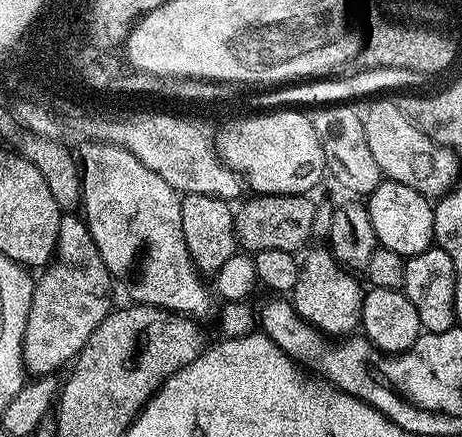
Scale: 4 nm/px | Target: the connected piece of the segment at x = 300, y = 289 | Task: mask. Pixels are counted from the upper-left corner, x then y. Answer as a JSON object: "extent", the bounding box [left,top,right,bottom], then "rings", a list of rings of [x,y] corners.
{"extent":[291,246,365,337],"rings":[[[316,246],[301,263],[299,281],[291,293],[291,302],[297,316],[307,321],[326,337],[349,337],[360,328],[361,306],[365,300],[363,287],[357,284],[358,276],[345,270],[333,252],[324,246]]]}

